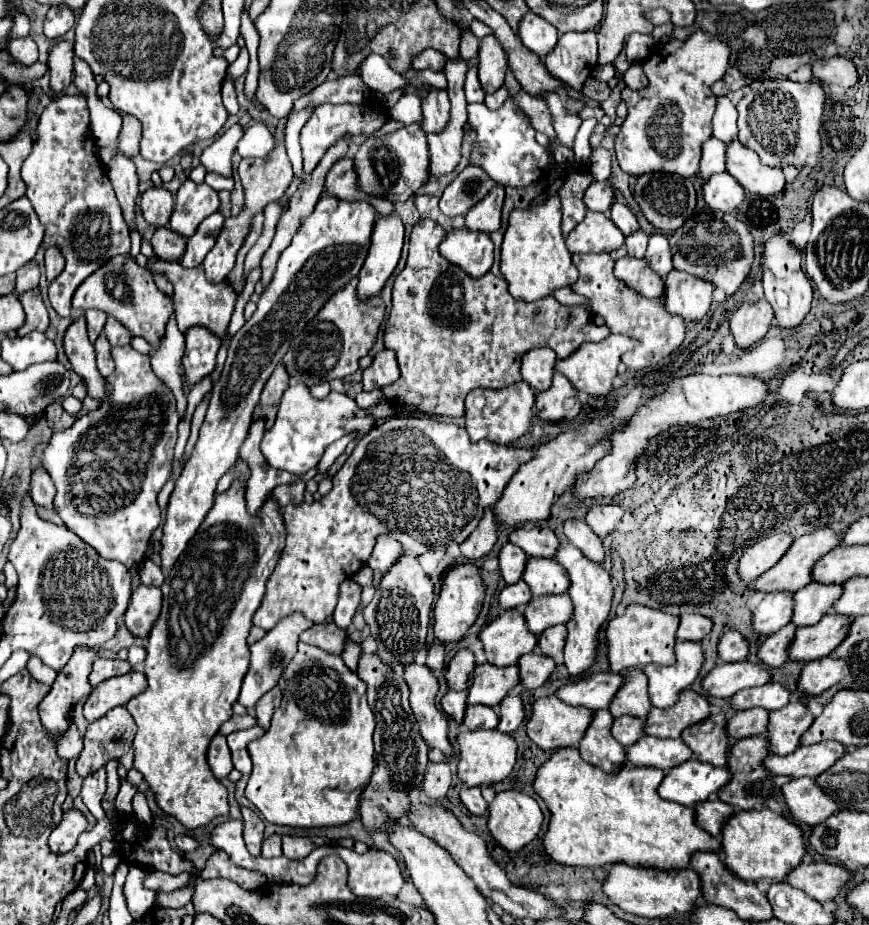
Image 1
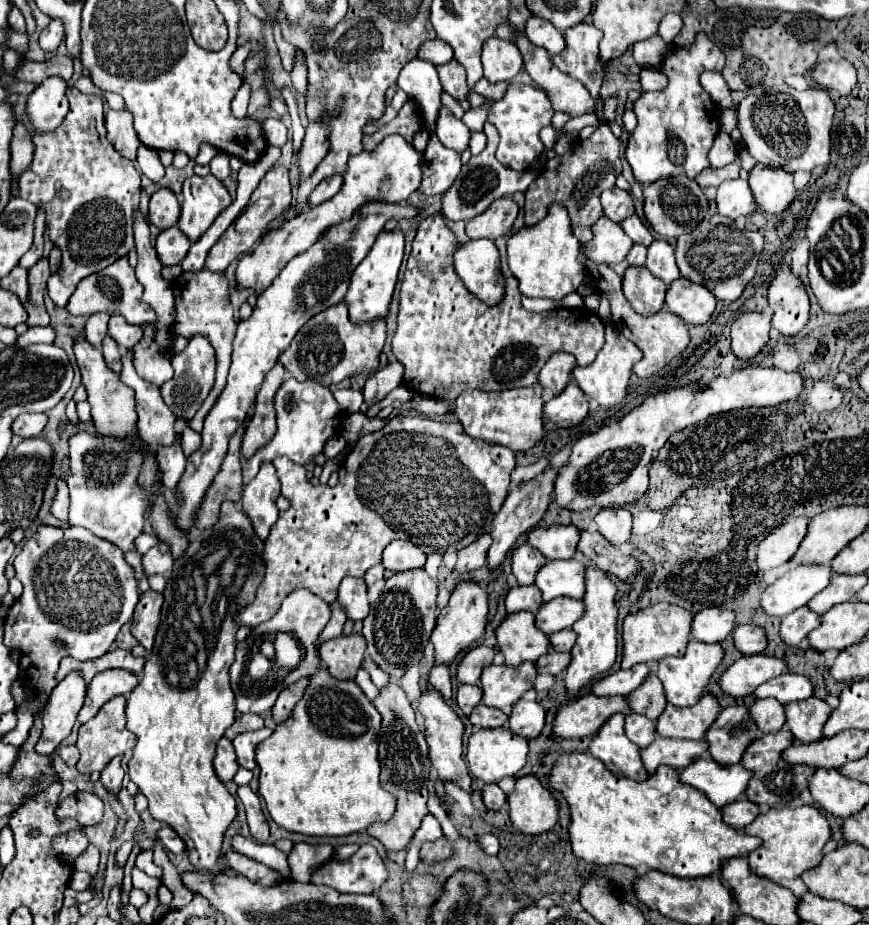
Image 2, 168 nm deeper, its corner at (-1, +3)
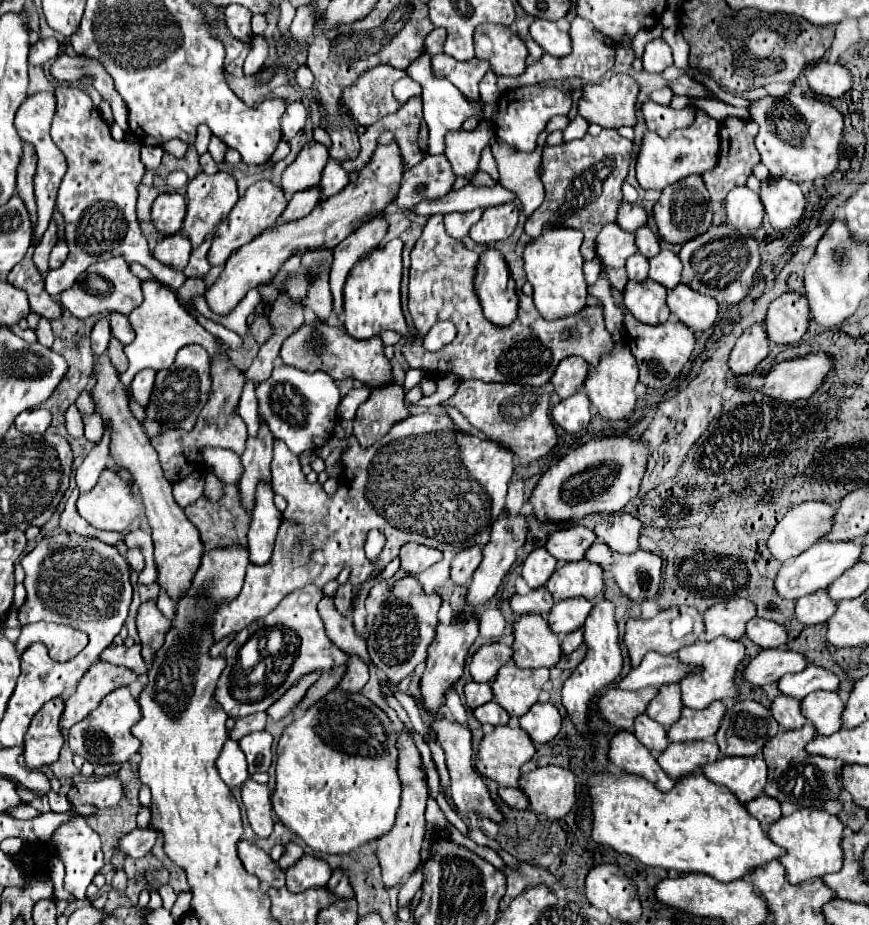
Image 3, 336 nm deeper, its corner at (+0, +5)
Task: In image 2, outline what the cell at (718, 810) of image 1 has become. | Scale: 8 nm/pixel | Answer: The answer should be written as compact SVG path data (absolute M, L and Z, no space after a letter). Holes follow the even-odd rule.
M739 797L735 803L723 805L721 815L727 825L733 825L735 829L743 829L759 815L759 807L751 801L747 801L745 797Z

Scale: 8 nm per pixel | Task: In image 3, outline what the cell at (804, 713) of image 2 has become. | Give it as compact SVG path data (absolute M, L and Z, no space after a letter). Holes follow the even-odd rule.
M814 691L802 699L802 713L816 725L818 735L832 735L842 727L844 701L832 691Z

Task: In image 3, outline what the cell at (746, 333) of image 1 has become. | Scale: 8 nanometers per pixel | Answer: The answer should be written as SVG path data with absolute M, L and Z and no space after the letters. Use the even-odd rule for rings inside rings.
M764 325L748 327L742 333L728 359L728 367L734 375L750 375L768 355L768 339L764 333Z

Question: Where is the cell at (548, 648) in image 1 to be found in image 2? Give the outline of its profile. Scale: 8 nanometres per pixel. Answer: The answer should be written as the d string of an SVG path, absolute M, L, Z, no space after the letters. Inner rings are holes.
M561 629L553 635L549 635L549 641L551 641L551 647L555 651L569 651L573 645L575 645L575 631L573 629Z

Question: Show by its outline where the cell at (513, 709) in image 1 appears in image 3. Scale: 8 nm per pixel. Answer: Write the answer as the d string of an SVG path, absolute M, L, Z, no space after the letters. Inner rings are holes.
M536 703L526 715L520 717L520 727L528 731L532 741L548 743L558 735L562 717L552 703Z

